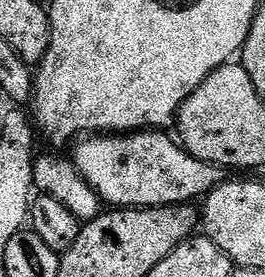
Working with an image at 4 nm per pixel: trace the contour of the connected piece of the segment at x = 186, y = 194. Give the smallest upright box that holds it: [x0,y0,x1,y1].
[73,130,229,208]

